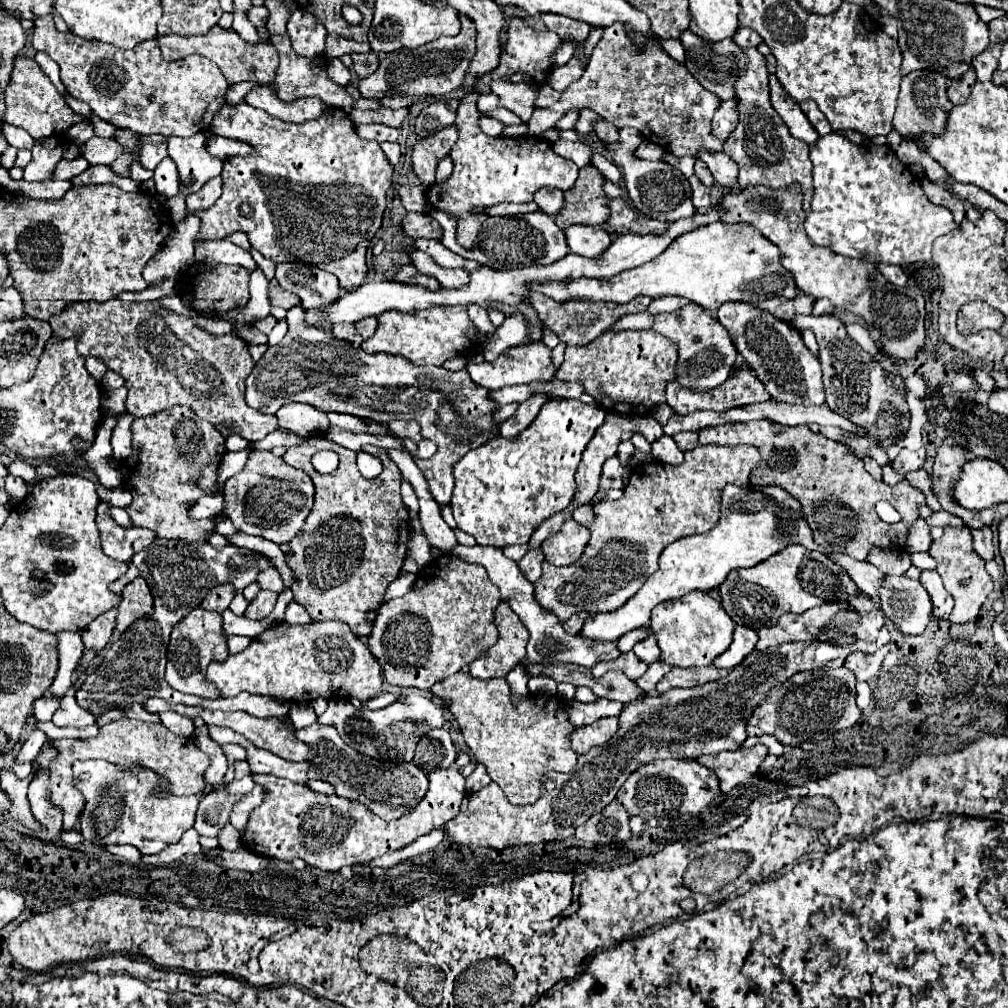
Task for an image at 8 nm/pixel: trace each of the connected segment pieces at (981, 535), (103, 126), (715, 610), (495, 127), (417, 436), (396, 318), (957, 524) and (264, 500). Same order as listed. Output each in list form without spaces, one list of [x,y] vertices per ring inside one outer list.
[[[983,526],[977,530],[971,530],[971,534],[973,534],[973,546],[977,554],[983,560],[991,560],[993,558],[993,530],[989,526]]]
[[[92,114],[91,121],[93,122],[95,134],[97,136],[103,138],[114,138],[115,131],[117,130],[115,126],[101,120],[98,116],[95,116],[95,114]]]
[[[695,590],[681,600],[669,600],[655,606],[651,614],[651,630],[657,636],[661,648],[661,662],[669,666],[689,668],[709,666],[715,656],[723,654],[731,644],[735,622],[717,600],[713,600],[707,592]]]
[[[481,116],[479,126],[489,136],[503,136],[503,130],[505,130],[505,124],[503,122],[499,122],[495,118],[489,118],[489,116]]]
[[[393,420],[387,424],[387,430],[399,438],[409,438],[413,442],[421,440],[421,432],[417,422],[401,422],[401,420]]]
[[[435,306],[429,310],[419,310],[417,314],[401,314],[391,310],[389,314],[377,316],[377,332],[361,344],[369,354],[387,352],[401,354],[415,364],[435,364],[441,366],[447,358],[467,354],[467,340],[475,342],[475,324],[467,316],[465,306]]]
[[[939,510],[939,512],[933,512],[929,518],[927,518],[927,524],[929,526],[941,526],[941,528],[963,528],[965,522],[959,520],[957,516],[945,512],[945,510]]]
[[[253,450],[245,468],[225,482],[223,494],[227,518],[239,532],[261,536],[277,544],[289,542],[301,532],[315,502],[315,486],[311,478],[267,450]]]

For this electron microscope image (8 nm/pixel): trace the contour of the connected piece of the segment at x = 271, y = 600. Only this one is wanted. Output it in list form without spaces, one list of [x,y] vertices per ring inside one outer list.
[[[261,590],[257,594],[257,598],[249,604],[249,608],[245,612],[245,618],[249,618],[249,620],[263,620],[263,618],[267,618],[271,614],[273,606],[275,606],[275,600],[277,600],[277,594]]]

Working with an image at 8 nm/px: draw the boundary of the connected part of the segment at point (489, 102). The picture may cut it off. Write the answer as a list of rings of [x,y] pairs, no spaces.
[[[487,94],[487,96],[483,96],[483,98],[479,100],[477,108],[479,108],[481,114],[487,114],[487,112],[491,112],[491,110],[495,110],[495,108],[501,108],[499,96],[497,96],[497,94]]]

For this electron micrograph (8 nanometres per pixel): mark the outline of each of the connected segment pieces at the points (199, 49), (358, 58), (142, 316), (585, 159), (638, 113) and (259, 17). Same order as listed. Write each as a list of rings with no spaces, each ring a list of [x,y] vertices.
[[[219,24],[213,26],[207,34],[197,34],[197,36],[157,36],[159,46],[161,46],[161,54],[165,60],[173,62],[173,60],[181,60],[185,56],[191,54],[201,54],[201,56],[209,56],[209,60],[213,60],[219,70],[223,72],[225,80],[229,84],[235,82],[243,82],[243,80],[253,80],[259,84],[269,84],[273,82],[275,70],[279,66],[279,56],[277,50],[271,44],[251,44],[247,40],[243,40],[233,28],[221,28]]]
[[[353,52],[351,58],[353,58],[353,70],[355,70],[355,74],[359,78],[373,74],[377,70],[377,66],[379,66],[379,60],[377,60],[377,54],[375,52],[369,52],[369,54]]]
[[[113,298],[109,302],[75,302],[69,304],[61,314],[55,314],[53,320],[49,320],[53,334],[59,338],[73,338],[77,336],[77,350],[83,356],[97,356],[103,358],[105,364],[125,378],[127,394],[127,412],[135,418],[139,416],[151,416],[155,412],[163,412],[171,406],[187,406],[199,418],[205,418],[217,426],[217,430],[229,438],[233,434],[239,434],[247,438],[249,442],[257,442],[277,430],[277,418],[271,414],[261,414],[259,410],[253,410],[245,402],[245,380],[253,370],[253,360],[249,356],[247,344],[233,336],[213,336],[201,328],[197,328],[187,316],[179,316],[157,302],[123,302],[119,298]]]
[[[559,138],[557,142],[553,142],[553,150],[563,158],[573,160],[579,168],[591,164],[591,148],[585,142],[569,142]]]
[[[615,22],[605,28],[603,38],[595,46],[583,76],[573,82],[553,106],[537,108],[527,128],[529,136],[541,136],[569,110],[593,108],[617,128],[637,128],[645,140],[659,144],[677,158],[697,158],[701,150],[723,152],[723,140],[711,132],[711,118],[719,104],[721,100],[707,92],[689,74],[685,64],[675,62],[663,52],[657,38],[649,38],[649,42],[637,46],[629,38],[627,26],[623,22]]]
[[[253,6],[249,10],[249,20],[257,28],[261,42],[269,42],[271,34],[267,32],[267,8],[265,6]]]

